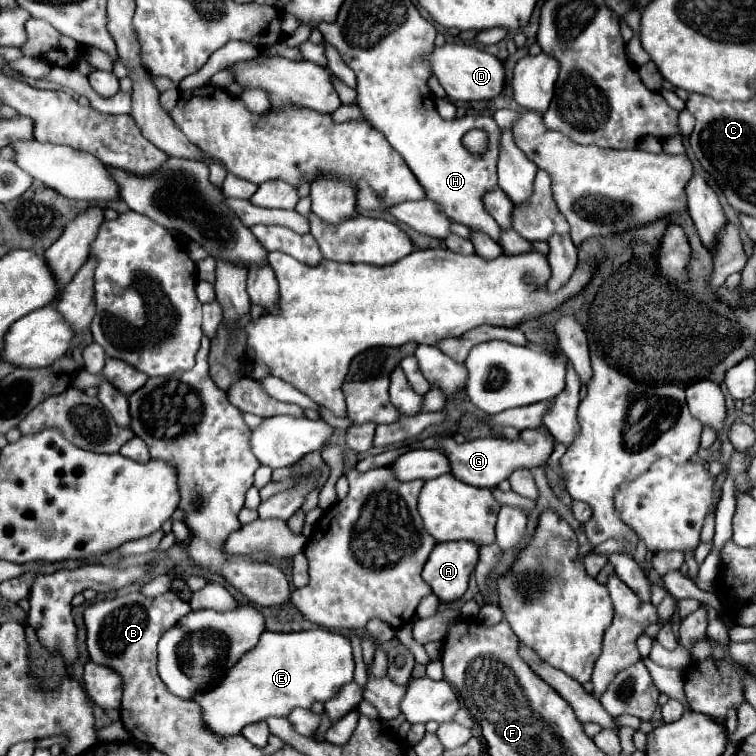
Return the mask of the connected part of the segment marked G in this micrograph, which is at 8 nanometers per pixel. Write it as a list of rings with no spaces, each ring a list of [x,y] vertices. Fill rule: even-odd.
[[[545,427],[539,429],[525,429],[517,441],[509,439],[475,439],[475,441],[465,441],[457,443],[453,437],[427,437],[423,441],[417,441],[411,445],[411,449],[439,449],[451,463],[451,473],[455,479],[469,483],[473,487],[495,487],[503,479],[507,479],[515,469],[531,469],[539,467],[543,461],[549,459],[553,451],[553,437]]]

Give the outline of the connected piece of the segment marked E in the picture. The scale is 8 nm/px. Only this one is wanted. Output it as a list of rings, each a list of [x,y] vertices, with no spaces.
[[[321,627],[299,633],[263,631],[257,647],[229,667],[215,687],[193,695],[193,701],[201,707],[205,727],[227,737],[241,733],[249,723],[267,717],[287,717],[297,707],[309,709],[313,701],[331,699],[341,685],[353,681],[353,669],[351,643],[341,633]]]

